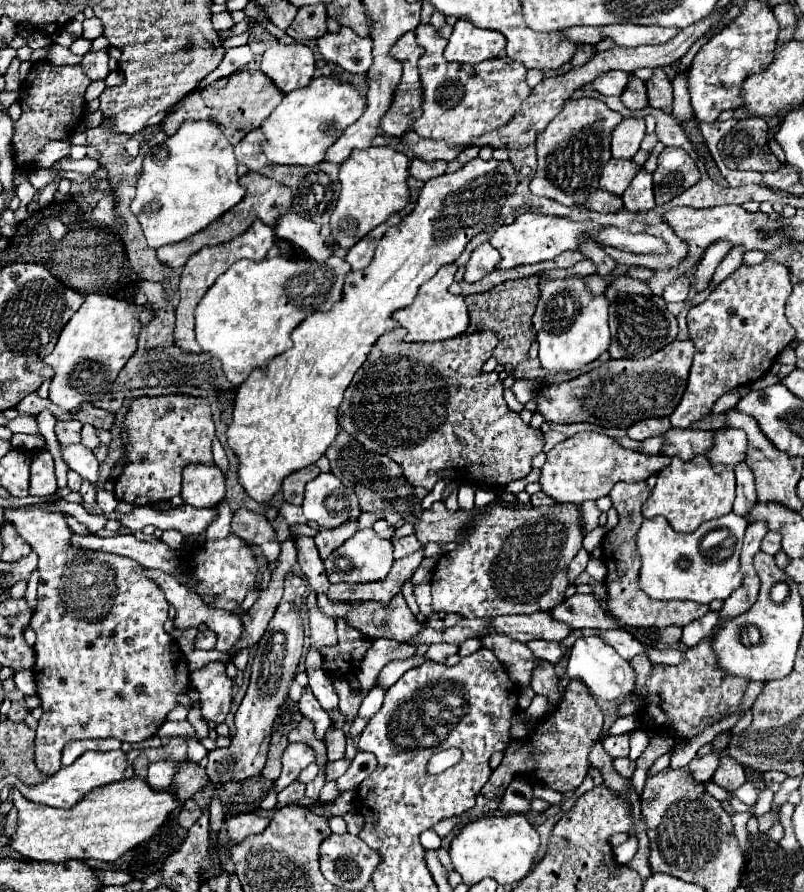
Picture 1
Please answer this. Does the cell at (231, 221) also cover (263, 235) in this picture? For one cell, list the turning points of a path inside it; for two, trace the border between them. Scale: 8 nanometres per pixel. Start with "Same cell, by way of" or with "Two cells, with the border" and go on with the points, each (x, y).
Two cells, with the border (190, 257), (200, 252), (206, 246), (219, 246), (241, 236), (259, 219), (274, 229)

